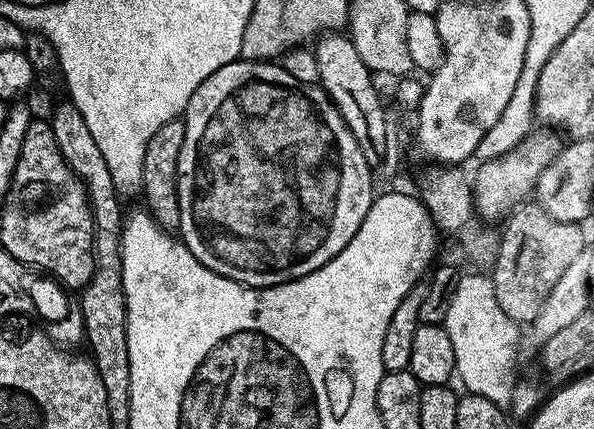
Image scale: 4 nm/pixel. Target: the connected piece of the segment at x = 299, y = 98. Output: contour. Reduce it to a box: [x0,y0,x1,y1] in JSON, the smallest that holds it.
[178,82,340,287]

